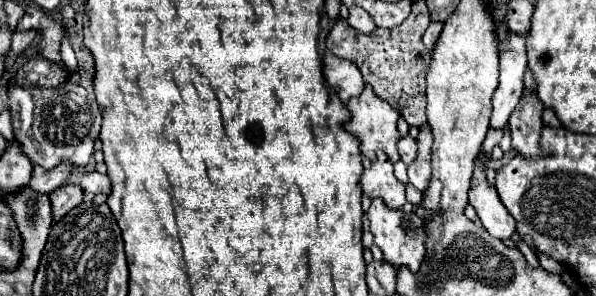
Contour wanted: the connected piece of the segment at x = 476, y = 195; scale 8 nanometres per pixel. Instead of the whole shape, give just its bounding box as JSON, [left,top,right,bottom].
[468,158,516,240]

